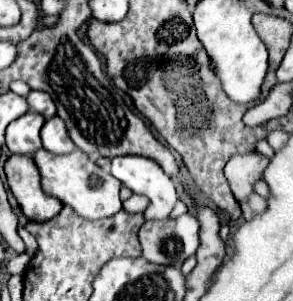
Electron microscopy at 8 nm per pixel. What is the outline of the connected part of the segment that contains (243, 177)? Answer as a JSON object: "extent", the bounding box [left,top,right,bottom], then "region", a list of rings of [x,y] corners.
{"extent":[224,152,270,200],"region":[[[248,152],[248,154],[236,154],[228,160],[224,174],[228,178],[228,184],[232,188],[232,194],[236,196],[236,200],[246,200],[254,186],[254,182],[262,176],[264,166],[270,160],[258,152]]]}

